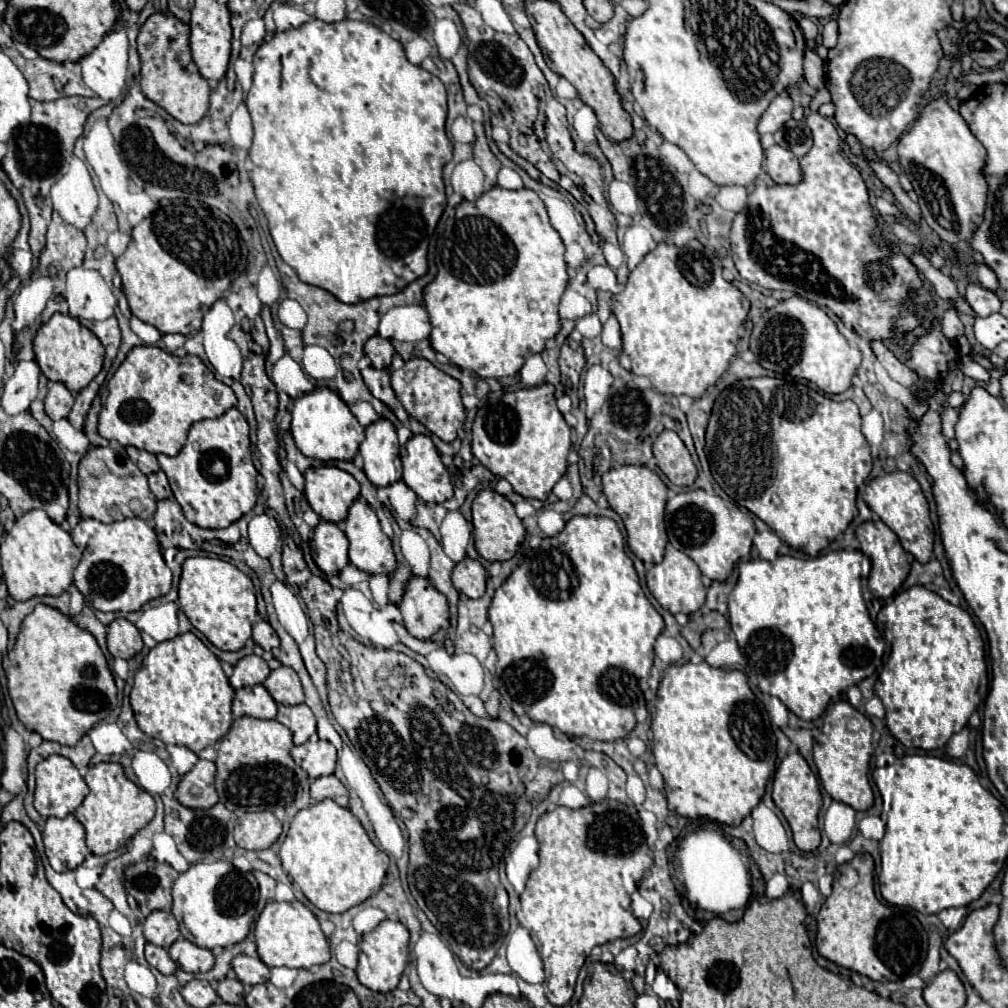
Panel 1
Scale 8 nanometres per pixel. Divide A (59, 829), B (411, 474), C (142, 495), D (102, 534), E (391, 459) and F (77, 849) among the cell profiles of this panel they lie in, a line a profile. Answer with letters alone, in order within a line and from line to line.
A F
B
C
D
E

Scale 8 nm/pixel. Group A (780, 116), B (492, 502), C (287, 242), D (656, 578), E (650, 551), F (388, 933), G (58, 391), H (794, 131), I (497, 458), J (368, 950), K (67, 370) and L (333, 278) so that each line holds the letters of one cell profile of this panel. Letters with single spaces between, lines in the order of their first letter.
A
B
C L
D
E
F J
G
H
I
K

